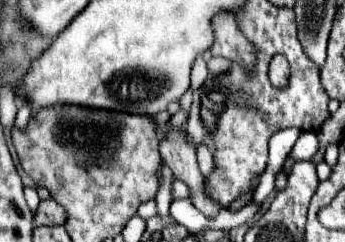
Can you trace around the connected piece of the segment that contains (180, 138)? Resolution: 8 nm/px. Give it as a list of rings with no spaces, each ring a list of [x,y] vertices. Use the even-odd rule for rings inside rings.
[[[165,121],[159,125],[159,129],[165,131],[165,139],[159,141],[159,151],[163,163],[173,171],[173,175],[181,181],[185,181],[191,189],[191,203],[209,219],[215,219],[221,211],[219,203],[211,203],[207,195],[203,193],[203,175],[197,165],[197,151],[191,143],[187,131],[183,127],[173,127],[171,121]]]

